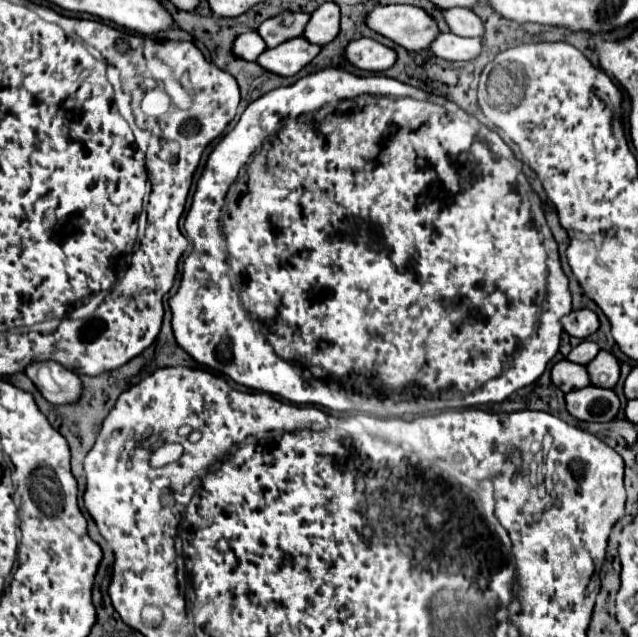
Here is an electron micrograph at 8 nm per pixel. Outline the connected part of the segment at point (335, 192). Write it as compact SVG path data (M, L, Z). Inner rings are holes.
M323 68L319 72L307 74L305 78L299 78L291 86L279 86L275 90L269 90L267 94L259 96L255 102L251 102L245 108L237 126L229 134L225 134L209 154L203 174L197 180L193 204L185 218L187 237L193 245L183 264L179 290L169 298L175 340L197 364L213 372L219 372L223 376L229 376L237 384L243 384L251 390L269 392L293 404L313 404L333 412L359 410L359 412L375 414L377 418L399 418L403 414L423 414L423 412L441 412L449 408L481 406L493 402L493 396L489 396L493 392L503 392L503 398L497 396L497 402L501 402L507 400L515 390L533 384L545 372L547 362L557 354L561 344L561 334L563 334L561 318L571 312L571 292L569 292L569 278L563 272L559 260L557 242L547 226L543 226L543 236L545 236L545 244L543 244L541 224L537 220L537 216L541 216L543 212L539 196L533 192L525 174L519 176L519 170L515 170L515 166L523 168L523 162L515 158L511 148L501 140L497 132L481 124L473 114L467 114L445 96L437 96L437 102L435 98L433 100L421 100L421 98L425 98L423 90L403 84L389 76L357 76L343 68ZM225 242L227 242L229 266L225 262L227 260ZM465 286L469 286L469 294L477 294L477 298L465 298ZM235 290L243 292L243 298L239 298ZM499 376L501 376L501 390L479 390L485 388L485 382L497 380Z

